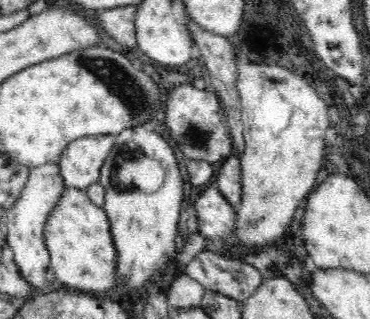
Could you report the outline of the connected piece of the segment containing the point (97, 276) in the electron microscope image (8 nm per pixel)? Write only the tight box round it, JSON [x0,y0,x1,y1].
[45,188,117,291]

